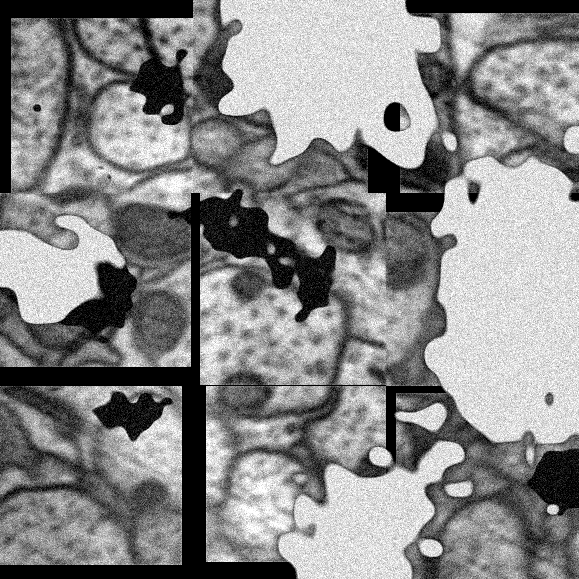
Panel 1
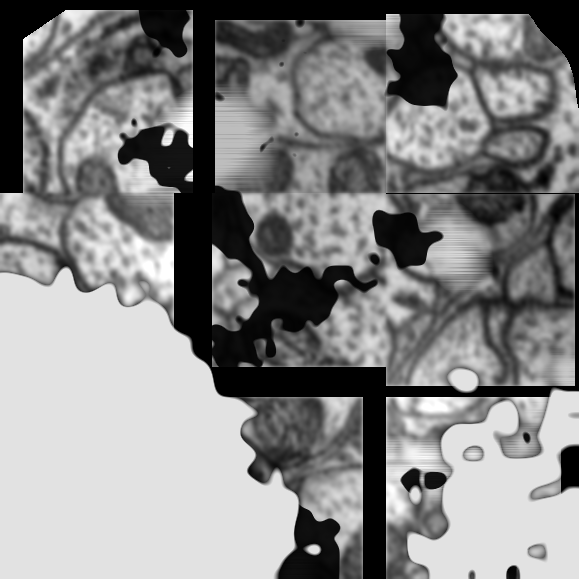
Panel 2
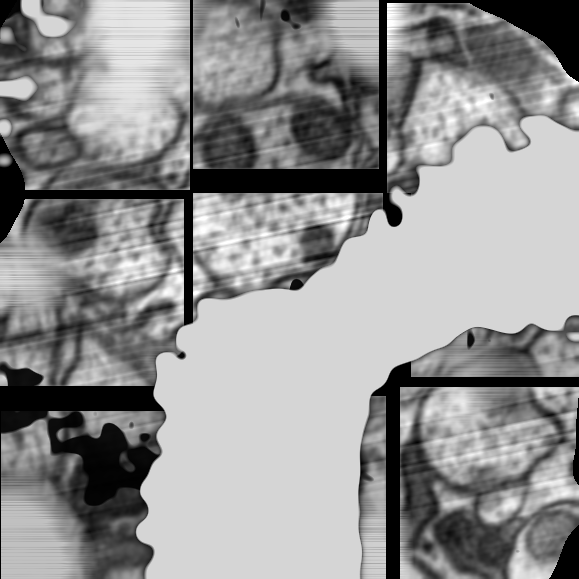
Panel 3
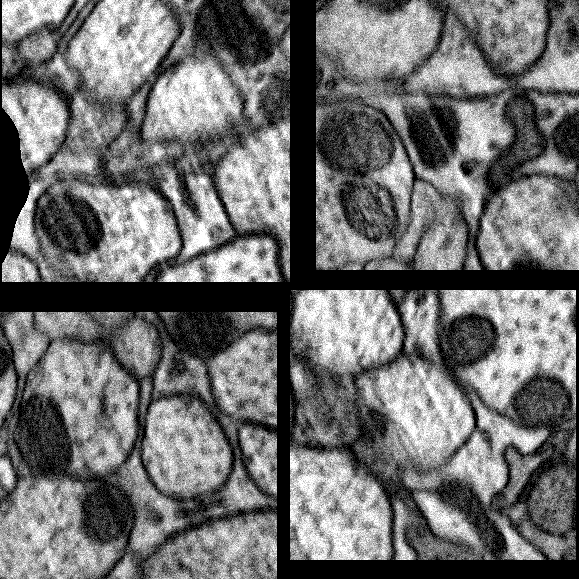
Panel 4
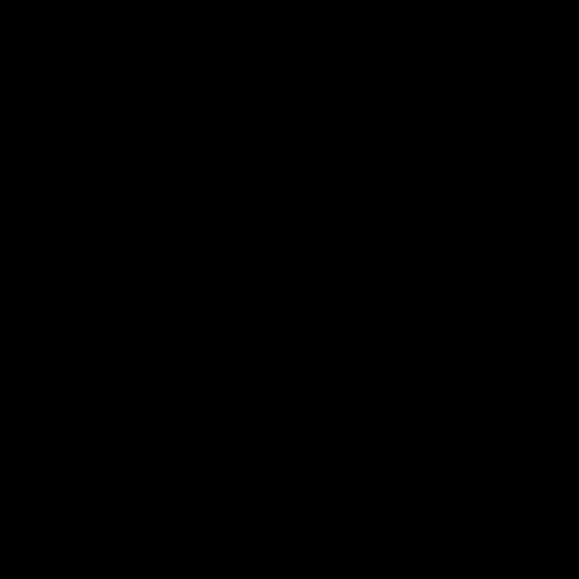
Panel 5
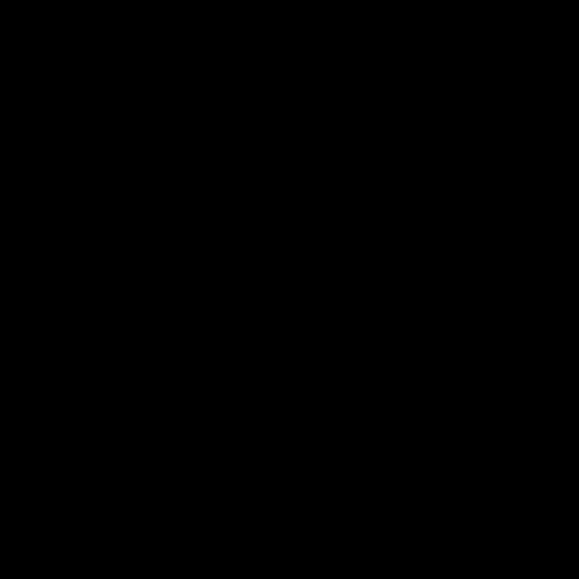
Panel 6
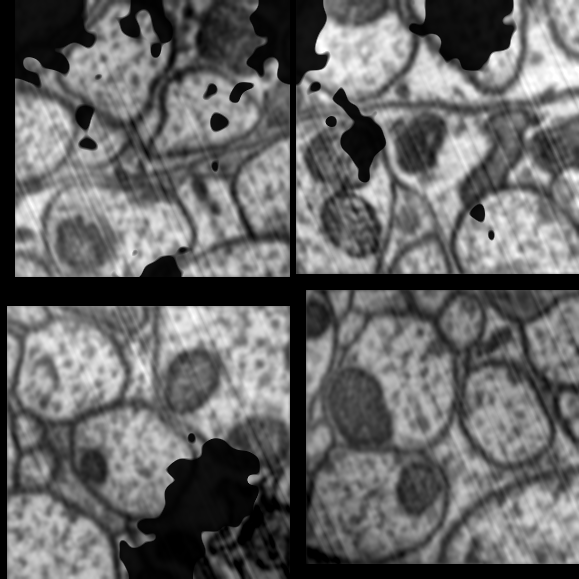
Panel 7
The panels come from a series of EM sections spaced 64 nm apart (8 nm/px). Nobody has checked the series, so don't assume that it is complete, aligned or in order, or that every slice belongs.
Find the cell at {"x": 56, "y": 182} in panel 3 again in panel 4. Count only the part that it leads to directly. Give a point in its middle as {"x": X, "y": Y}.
{"x": 110, "y": 235}

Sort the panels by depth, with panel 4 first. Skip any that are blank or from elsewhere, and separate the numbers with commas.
4, 1, 3, 7, 2

